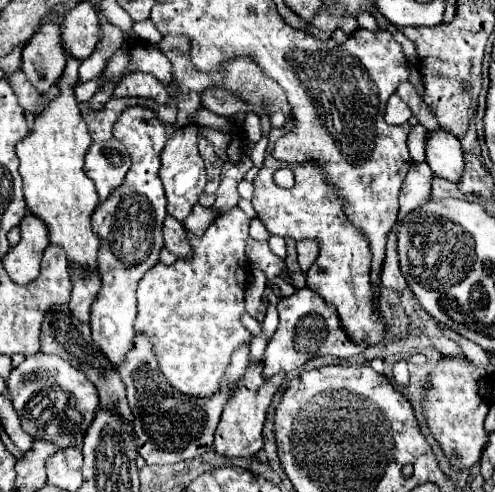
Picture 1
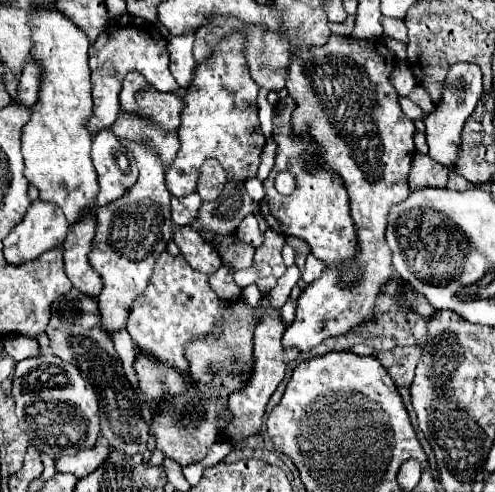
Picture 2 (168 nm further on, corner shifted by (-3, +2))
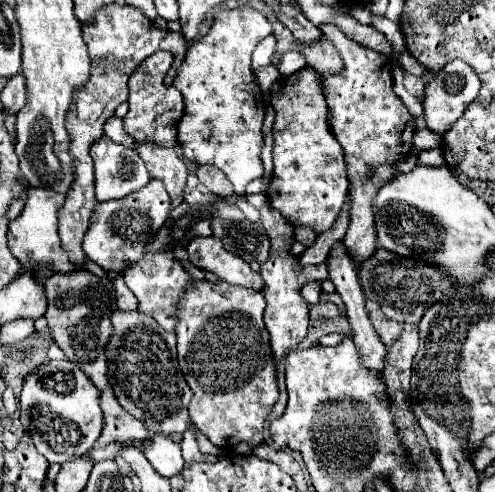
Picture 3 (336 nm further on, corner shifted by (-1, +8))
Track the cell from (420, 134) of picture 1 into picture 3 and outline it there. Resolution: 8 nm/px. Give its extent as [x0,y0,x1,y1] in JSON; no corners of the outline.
[413,128,441,150]

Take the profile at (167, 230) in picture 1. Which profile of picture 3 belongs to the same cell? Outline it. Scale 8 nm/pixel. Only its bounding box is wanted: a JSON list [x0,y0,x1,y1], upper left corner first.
[185,236,263,290]

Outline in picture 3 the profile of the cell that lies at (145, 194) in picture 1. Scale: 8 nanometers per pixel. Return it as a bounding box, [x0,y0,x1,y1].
[83,180,171,276]

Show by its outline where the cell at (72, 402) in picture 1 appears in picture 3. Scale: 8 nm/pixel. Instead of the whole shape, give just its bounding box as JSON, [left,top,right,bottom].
[21,360,103,464]

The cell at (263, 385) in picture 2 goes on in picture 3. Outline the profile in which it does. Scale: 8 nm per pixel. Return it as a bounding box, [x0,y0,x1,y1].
[261,204,327,364]

